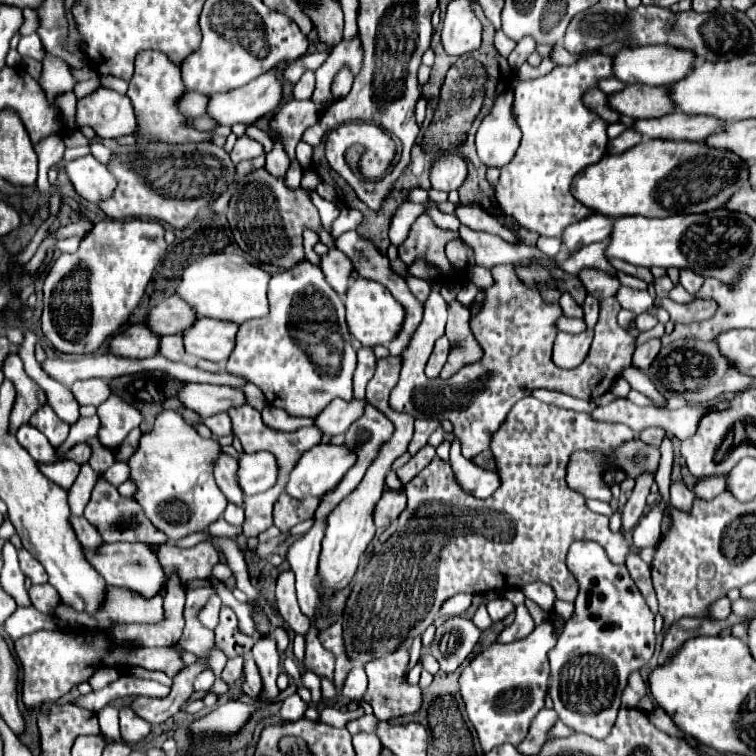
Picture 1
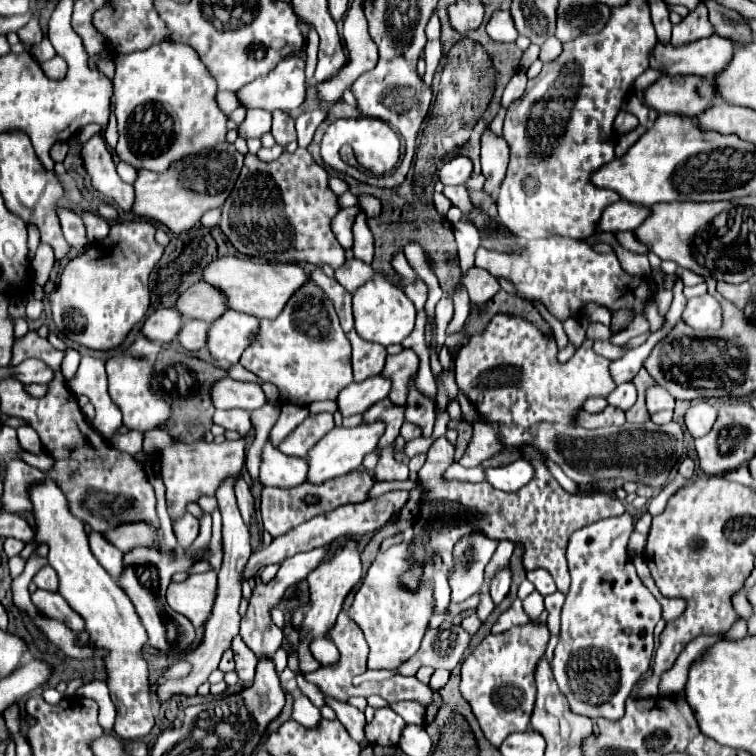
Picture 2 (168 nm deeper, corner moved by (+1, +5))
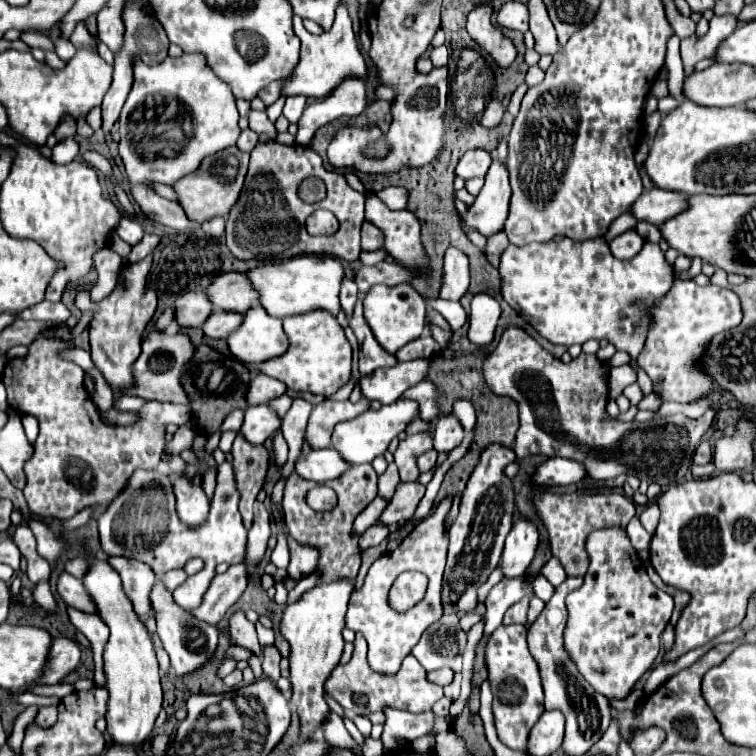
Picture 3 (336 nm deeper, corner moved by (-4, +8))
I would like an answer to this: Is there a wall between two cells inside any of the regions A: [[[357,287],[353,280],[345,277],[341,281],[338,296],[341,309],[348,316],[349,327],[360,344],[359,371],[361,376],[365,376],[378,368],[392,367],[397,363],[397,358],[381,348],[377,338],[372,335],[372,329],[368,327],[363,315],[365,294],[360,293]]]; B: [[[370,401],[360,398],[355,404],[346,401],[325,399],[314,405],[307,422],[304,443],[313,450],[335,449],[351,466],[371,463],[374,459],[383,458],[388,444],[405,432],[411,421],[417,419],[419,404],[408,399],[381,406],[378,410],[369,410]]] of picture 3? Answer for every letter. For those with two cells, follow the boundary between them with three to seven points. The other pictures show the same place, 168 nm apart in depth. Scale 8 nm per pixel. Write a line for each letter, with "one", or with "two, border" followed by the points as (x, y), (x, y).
A: two, border (359, 292), (354, 306), (349, 320)
B: two, border (368, 410), (350, 419), (340, 421), (330, 434), (330, 447)

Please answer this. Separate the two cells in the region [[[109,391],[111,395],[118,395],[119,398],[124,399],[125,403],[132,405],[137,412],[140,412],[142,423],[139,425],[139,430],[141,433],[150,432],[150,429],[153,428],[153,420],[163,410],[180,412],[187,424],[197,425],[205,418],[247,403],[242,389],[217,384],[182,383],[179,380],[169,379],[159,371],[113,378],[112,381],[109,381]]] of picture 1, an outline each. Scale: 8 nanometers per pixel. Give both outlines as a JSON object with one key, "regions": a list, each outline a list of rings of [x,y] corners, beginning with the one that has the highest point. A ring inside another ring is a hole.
{"regions":[[[[148,371],[136,375],[125,375],[113,378],[109,381],[109,391],[111,395],[118,395],[119,398],[124,399],[125,403],[136,408],[137,412],[142,415],[142,423],[139,425],[141,433],[150,432],[153,428],[153,420],[156,415],[163,410],[175,410],[182,414],[184,421],[190,425],[197,425],[201,420],[201,416],[182,406],[182,403],[177,399],[178,389],[183,385],[182,381],[169,379],[163,372]]],[[[183,383],[178,389],[177,399],[184,408],[202,419],[247,403],[242,389],[205,383]]]]}

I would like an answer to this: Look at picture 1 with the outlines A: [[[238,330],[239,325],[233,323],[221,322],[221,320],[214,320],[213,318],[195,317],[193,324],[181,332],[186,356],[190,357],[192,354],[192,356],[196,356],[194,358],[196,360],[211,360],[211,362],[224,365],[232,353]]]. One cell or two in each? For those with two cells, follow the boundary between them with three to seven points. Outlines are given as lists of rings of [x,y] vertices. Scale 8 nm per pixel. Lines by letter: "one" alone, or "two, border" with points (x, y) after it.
A: one

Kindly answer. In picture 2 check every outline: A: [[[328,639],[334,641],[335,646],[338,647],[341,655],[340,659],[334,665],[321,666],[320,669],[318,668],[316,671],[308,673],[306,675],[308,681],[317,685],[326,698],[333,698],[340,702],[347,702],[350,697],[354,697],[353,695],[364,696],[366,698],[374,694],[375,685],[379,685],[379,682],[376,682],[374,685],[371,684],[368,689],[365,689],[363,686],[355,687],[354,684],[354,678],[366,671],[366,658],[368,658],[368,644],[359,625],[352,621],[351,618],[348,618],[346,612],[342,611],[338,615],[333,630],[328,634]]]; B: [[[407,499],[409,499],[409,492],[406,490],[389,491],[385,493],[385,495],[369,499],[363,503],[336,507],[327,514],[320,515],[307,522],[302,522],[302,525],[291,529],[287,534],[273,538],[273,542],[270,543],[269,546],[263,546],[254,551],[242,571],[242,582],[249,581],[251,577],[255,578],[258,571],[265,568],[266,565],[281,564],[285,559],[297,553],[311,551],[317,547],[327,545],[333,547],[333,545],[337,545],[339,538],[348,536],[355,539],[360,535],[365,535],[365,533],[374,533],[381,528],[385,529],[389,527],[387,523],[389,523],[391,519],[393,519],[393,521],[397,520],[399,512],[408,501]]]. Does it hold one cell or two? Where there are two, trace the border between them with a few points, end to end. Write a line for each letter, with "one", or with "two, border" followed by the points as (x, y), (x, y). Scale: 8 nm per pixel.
A: one
B: one

